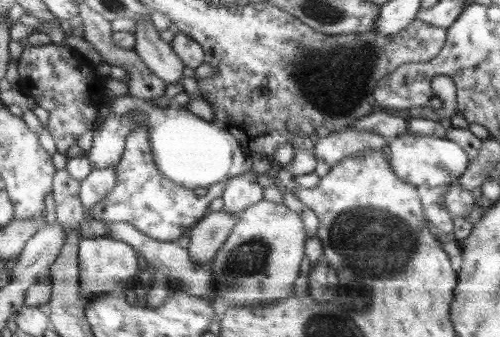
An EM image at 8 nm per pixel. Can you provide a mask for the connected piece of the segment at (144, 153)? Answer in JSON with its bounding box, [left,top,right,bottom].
[91,121,227,243]

